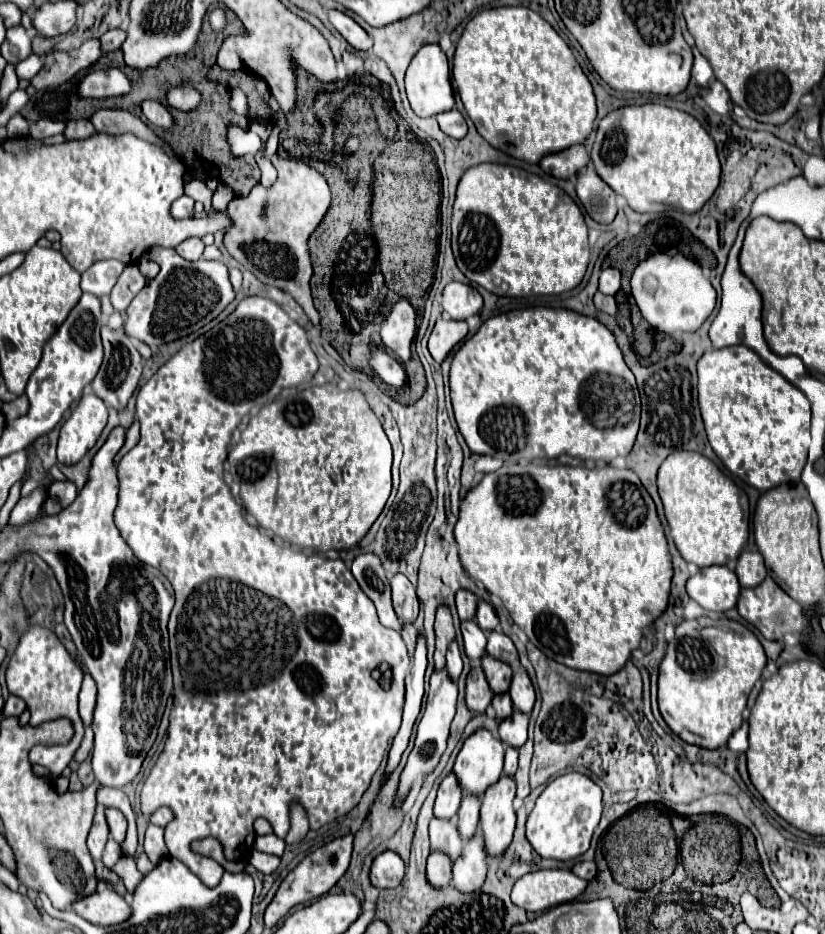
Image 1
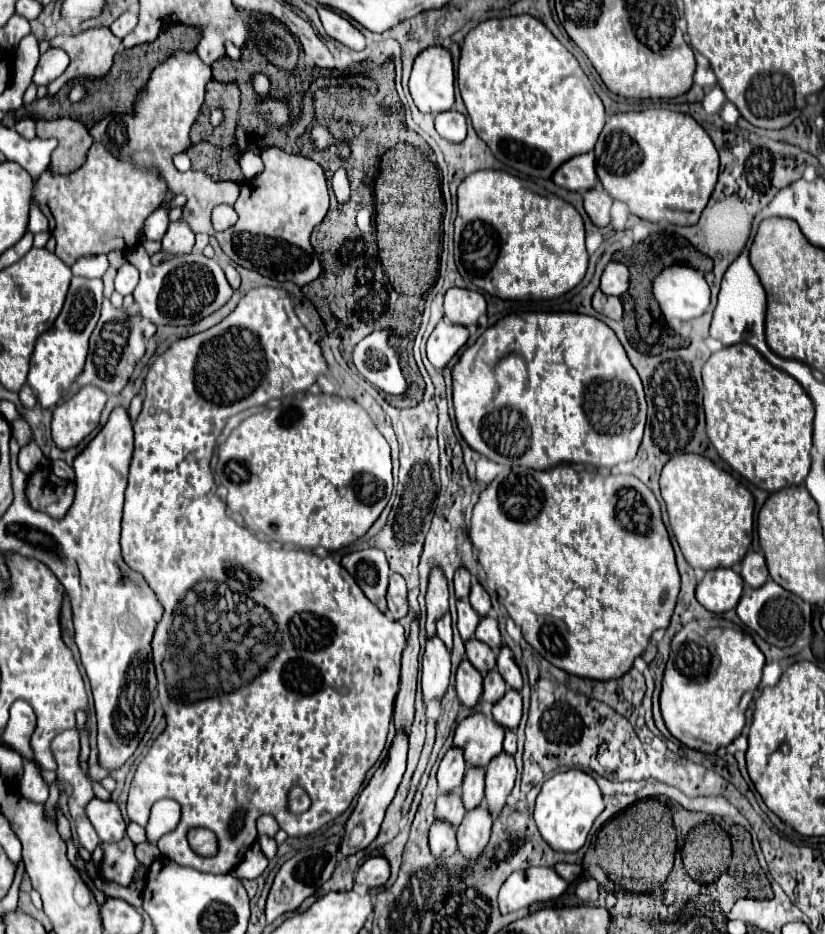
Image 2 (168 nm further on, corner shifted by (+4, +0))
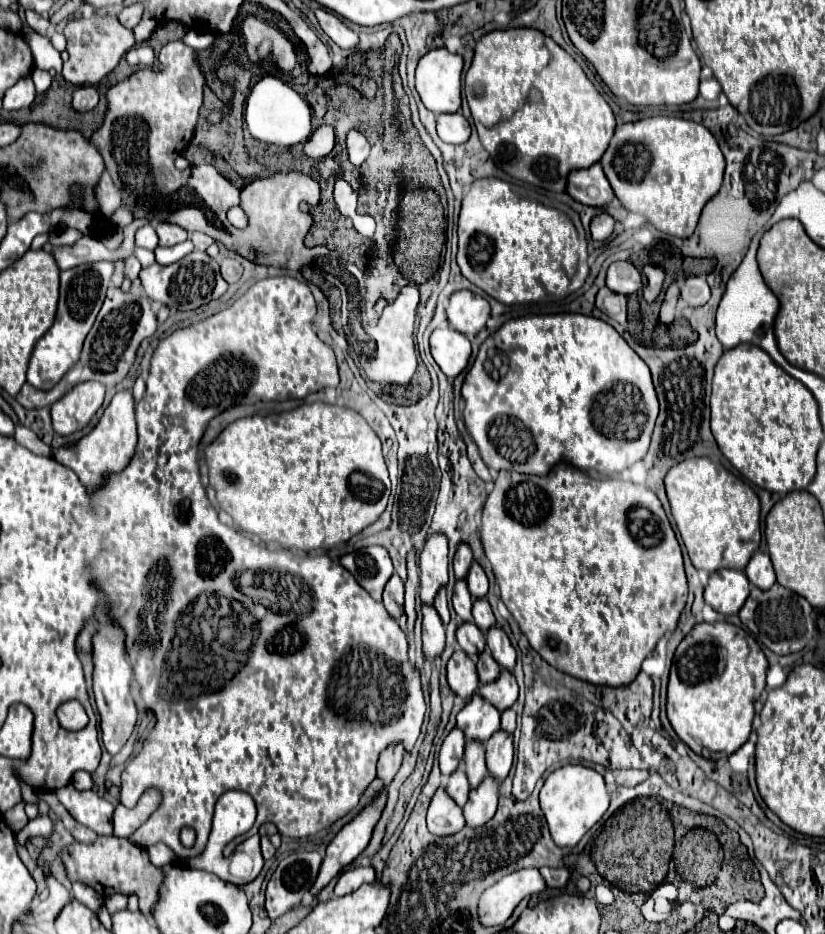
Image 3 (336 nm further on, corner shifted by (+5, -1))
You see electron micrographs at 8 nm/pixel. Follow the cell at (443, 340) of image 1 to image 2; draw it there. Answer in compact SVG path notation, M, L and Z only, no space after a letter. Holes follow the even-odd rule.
M449 321L437 323L431 337L427 339L427 359L437 367L445 369L445 365L457 355L457 351L467 343L469 331L465 327L453 325Z

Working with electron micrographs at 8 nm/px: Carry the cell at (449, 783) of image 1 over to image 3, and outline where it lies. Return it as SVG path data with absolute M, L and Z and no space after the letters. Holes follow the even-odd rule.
M454 728L444 738L440 748L440 770L444 776L450 776L452 772L456 772L456 766L460 766L460 760L464 756L464 744L466 744L466 738L458 728Z

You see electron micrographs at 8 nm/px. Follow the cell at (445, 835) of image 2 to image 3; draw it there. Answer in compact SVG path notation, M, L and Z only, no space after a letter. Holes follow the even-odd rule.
M438 788L428 808L428 830L434 836L452 836L462 828L464 828L462 808L456 806L452 798L448 798L444 788Z

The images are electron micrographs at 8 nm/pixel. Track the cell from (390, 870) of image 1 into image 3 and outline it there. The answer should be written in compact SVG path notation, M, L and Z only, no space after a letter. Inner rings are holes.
M372 866L348 868L346 872L340 874L338 884L334 888L334 894L344 896L344 894L350 894L350 892L358 890L362 884L374 884L374 882L376 882L376 870Z

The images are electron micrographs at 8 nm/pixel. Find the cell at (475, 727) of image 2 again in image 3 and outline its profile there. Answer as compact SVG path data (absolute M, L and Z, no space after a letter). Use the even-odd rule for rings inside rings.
M474 694L474 698L458 712L456 726L464 730L468 740L486 742L494 732L500 730L500 712L484 698Z

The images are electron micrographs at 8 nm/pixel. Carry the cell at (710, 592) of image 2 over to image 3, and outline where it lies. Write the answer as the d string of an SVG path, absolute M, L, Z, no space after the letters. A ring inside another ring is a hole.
M718 570L710 576L704 588L704 600L716 612L730 616L736 614L750 594L750 582L744 572Z

